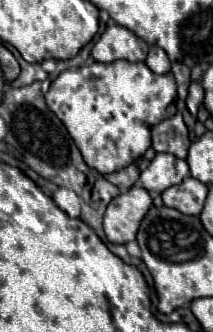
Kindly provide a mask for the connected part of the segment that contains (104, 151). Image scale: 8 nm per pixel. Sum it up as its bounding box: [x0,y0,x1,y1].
[46,61,174,175]

